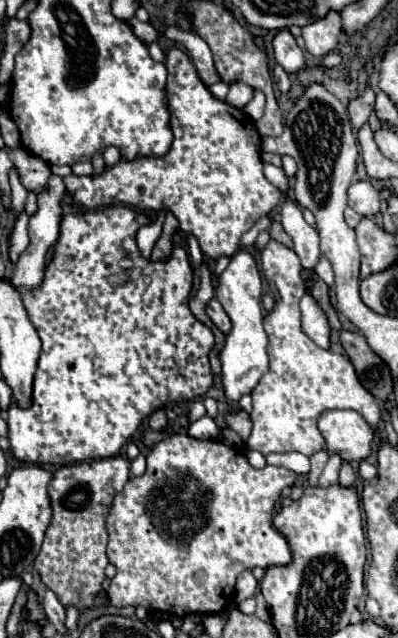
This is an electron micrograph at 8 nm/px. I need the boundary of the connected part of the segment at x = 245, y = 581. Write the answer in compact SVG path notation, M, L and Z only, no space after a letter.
M245 569L239 577L237 577L237 587L235 587L235 601L241 603L247 597L253 597L257 591L257 579L253 577L253 573L249 569Z

